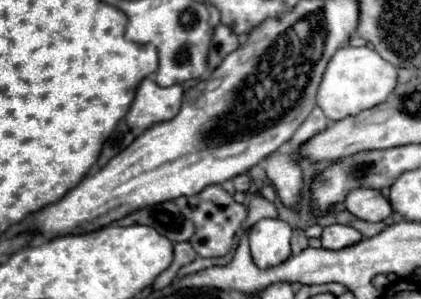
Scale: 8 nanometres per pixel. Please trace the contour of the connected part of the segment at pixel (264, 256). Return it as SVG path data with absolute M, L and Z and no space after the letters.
M264 218L250 230L250 256L258 268L272 268L290 258L292 228L280 218Z

